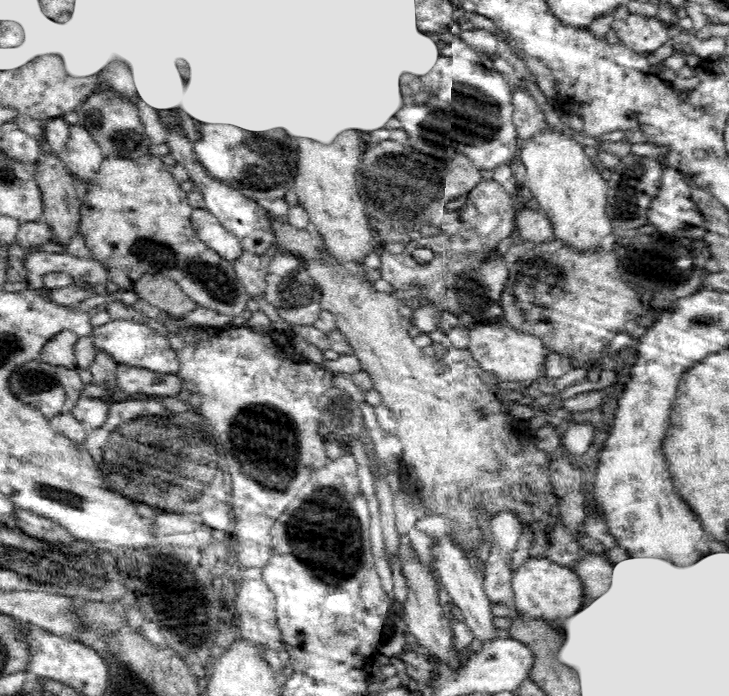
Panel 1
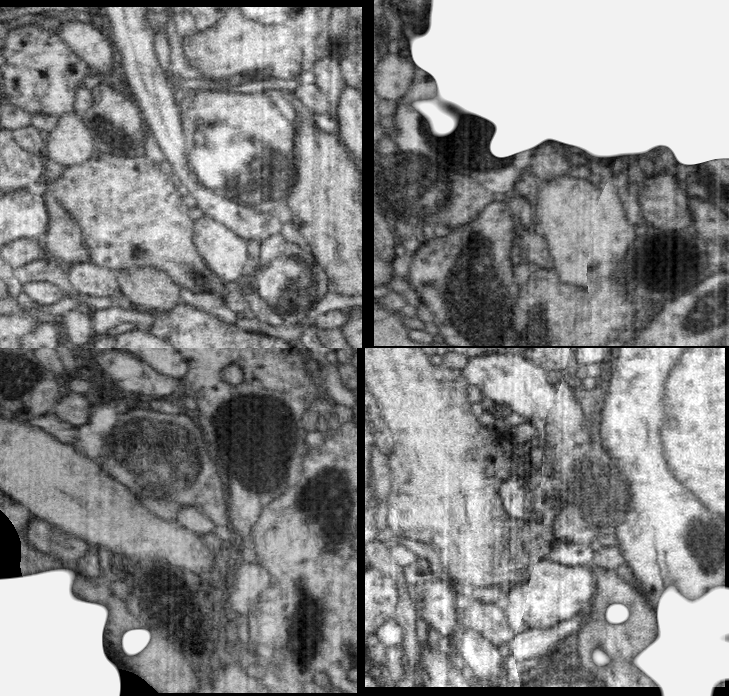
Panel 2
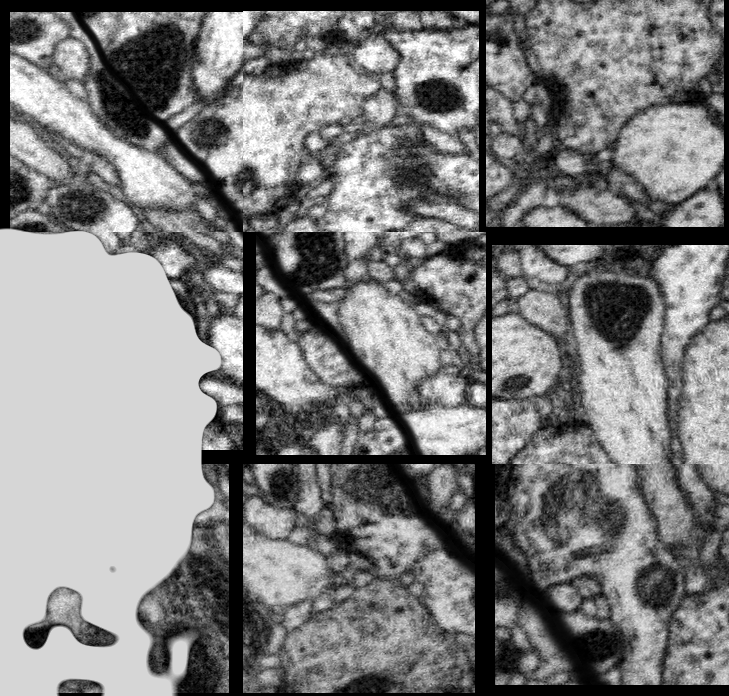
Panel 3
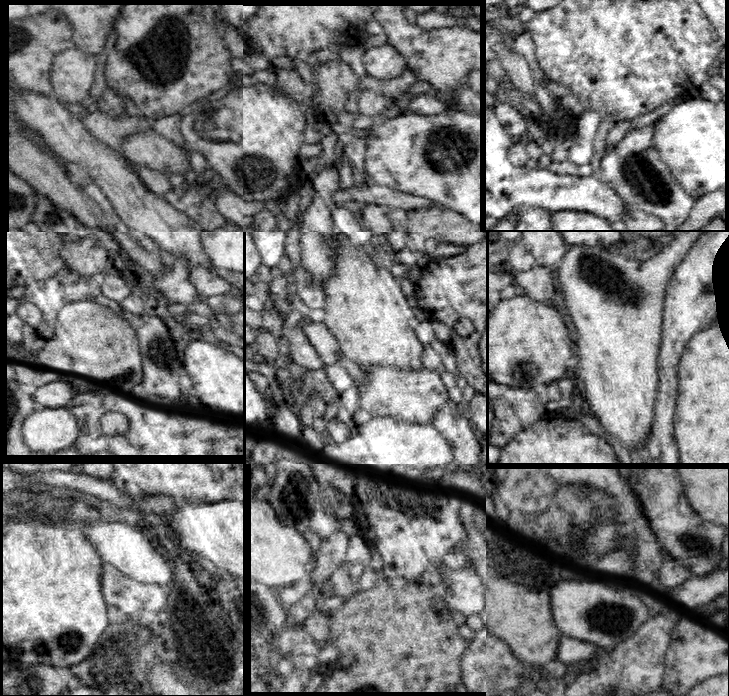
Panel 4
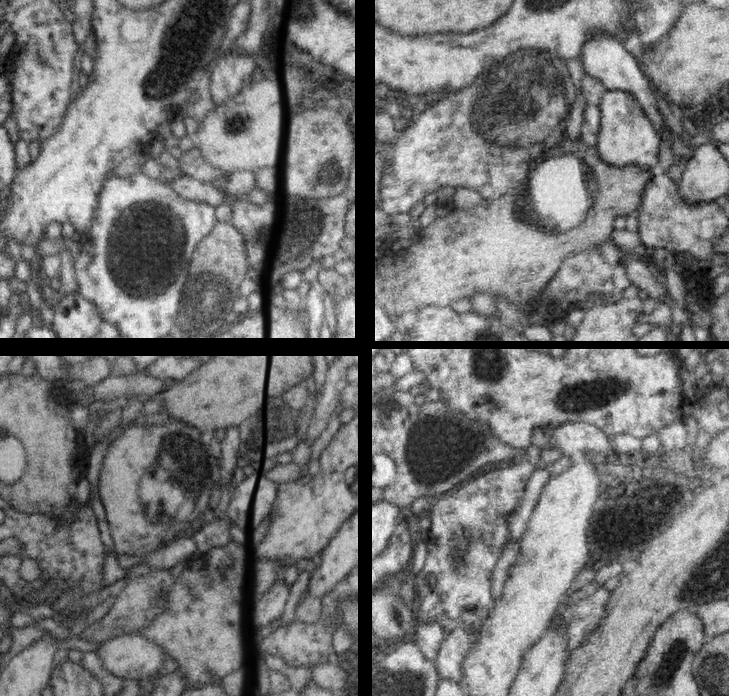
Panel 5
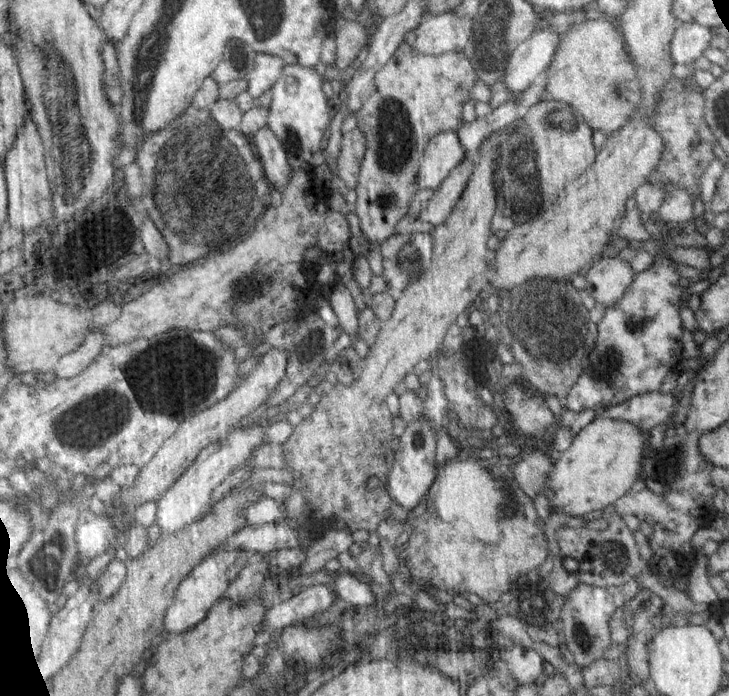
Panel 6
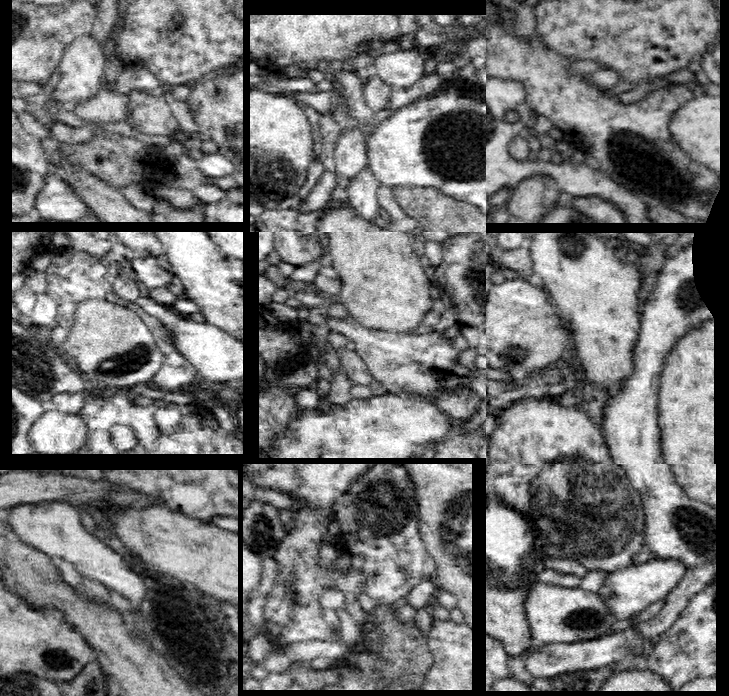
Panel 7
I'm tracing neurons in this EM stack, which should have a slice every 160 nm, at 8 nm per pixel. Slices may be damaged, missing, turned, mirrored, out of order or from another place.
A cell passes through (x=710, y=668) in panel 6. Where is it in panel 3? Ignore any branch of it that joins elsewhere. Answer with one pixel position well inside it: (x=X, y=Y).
(x=674, y=150)

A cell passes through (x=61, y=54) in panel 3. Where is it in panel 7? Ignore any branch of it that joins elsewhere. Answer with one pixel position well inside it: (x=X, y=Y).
(x=82, y=64)

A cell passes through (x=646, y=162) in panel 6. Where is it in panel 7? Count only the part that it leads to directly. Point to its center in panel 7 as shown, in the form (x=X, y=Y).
(x=383, y=287)

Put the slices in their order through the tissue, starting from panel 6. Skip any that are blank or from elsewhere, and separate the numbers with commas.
6, 1, 2, 5, 7, 4, 3

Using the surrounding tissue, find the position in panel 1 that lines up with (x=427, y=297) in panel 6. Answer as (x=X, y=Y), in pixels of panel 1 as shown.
(x=335, y=283)

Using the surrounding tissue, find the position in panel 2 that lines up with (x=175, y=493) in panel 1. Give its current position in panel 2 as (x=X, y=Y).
(x=168, y=489)

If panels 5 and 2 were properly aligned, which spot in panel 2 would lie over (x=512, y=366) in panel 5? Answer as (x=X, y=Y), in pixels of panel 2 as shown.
(x=332, y=508)

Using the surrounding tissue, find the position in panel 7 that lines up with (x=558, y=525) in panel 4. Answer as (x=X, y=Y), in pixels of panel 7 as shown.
(x=552, y=496)

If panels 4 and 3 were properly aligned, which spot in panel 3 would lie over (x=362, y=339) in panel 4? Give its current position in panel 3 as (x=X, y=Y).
(x=361, y=329)

